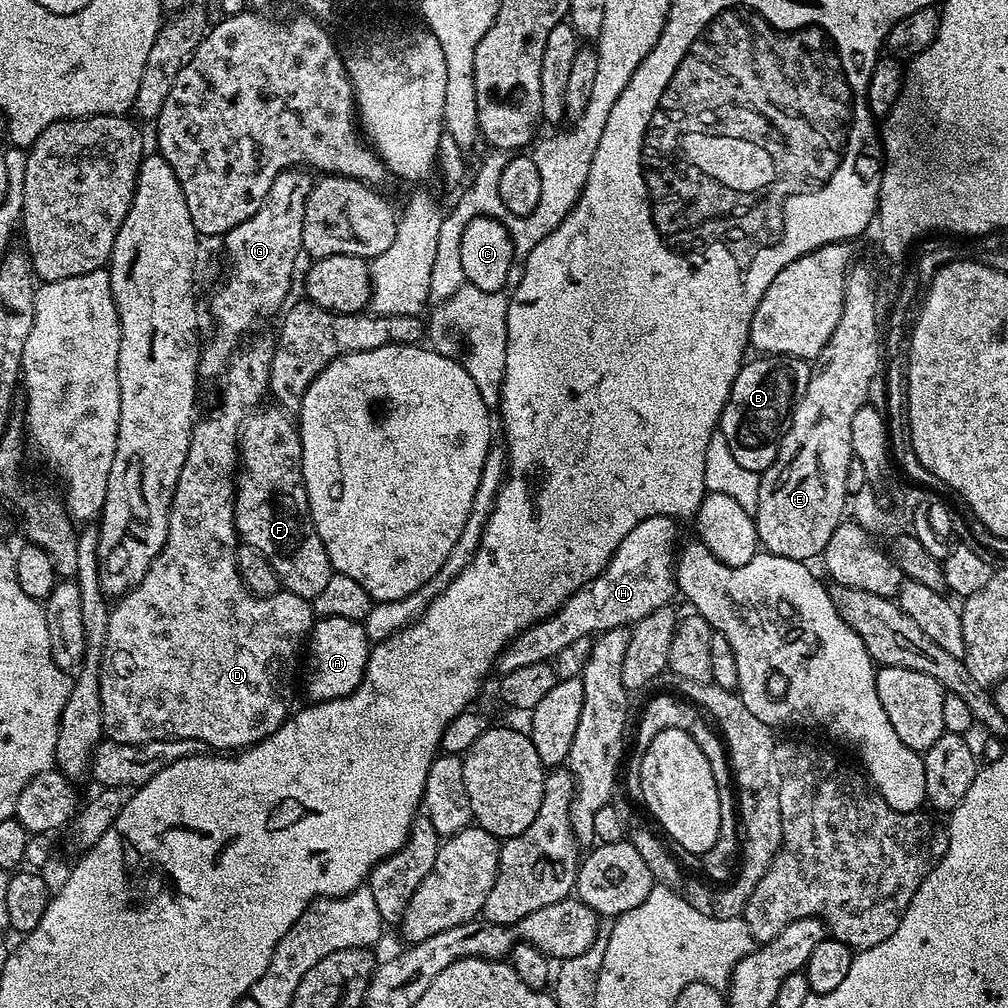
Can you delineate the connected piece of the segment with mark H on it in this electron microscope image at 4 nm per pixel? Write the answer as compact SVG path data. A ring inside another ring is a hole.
M651 516L638 522L638 526L634 526L634 530L630 530L630 534L626 534L626 538L622 538L618 550L599 574L585 582L559 610L547 616L545 620L539 620L537 624L532 624L509 642L507 648L500 653L499 671L505 673L510 670L518 670L518 666L531 666L533 662L551 661L563 648L570 646L570 642L575 642L577 638L595 637L606 630L635 626L642 618L646 618L646 614L671 605L673 603L672 595L675 597L678 592L676 524L677 521L670 516Z

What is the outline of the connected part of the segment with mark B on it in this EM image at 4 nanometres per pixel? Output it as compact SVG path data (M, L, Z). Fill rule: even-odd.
M764 354L756 359L760 360L749 359L736 376L718 430L725 435L735 461L747 470L762 474L776 460L780 439L796 403L806 394L806 382L810 382L812 370L809 361L799 356Z

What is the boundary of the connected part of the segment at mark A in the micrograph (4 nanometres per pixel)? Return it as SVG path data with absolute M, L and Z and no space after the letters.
M317 619L310 633L311 644L312 661L308 664L308 681L304 684L309 701L342 698L360 685L370 651L370 641L361 621Z

